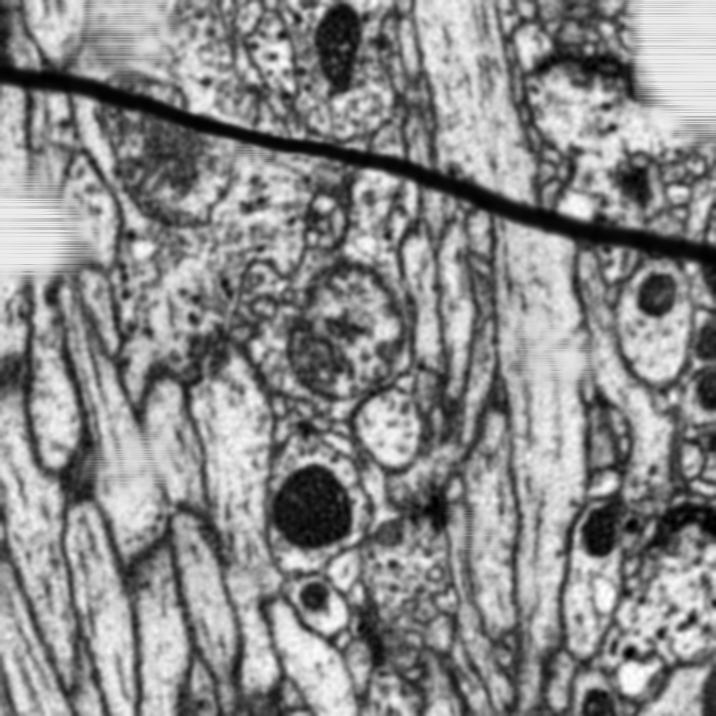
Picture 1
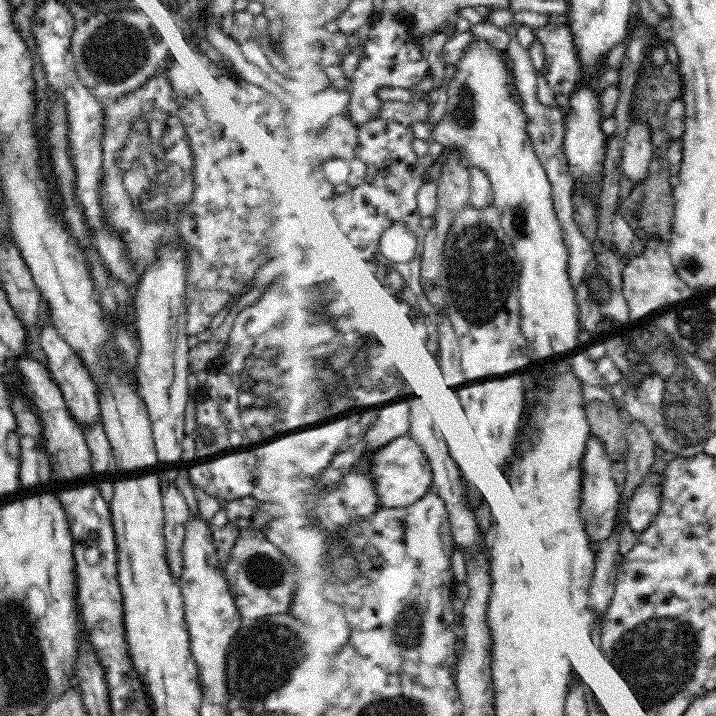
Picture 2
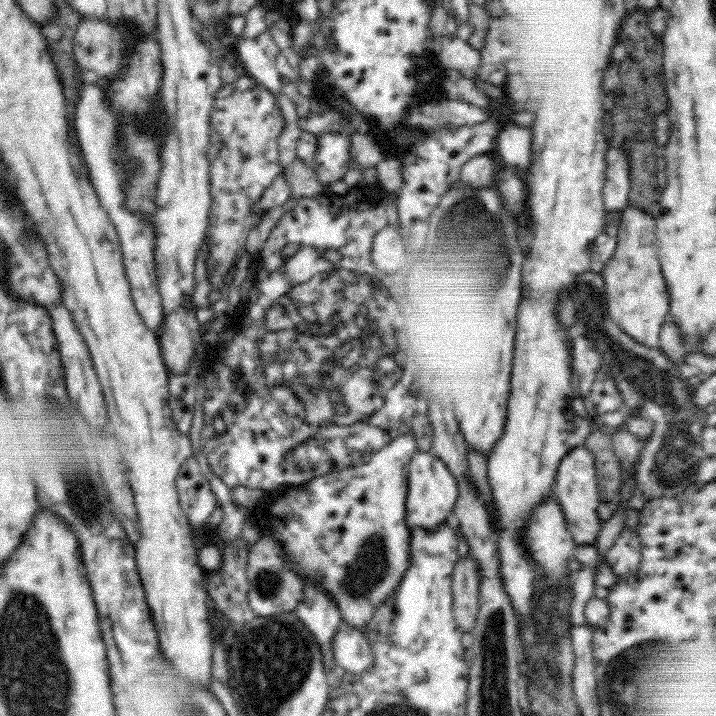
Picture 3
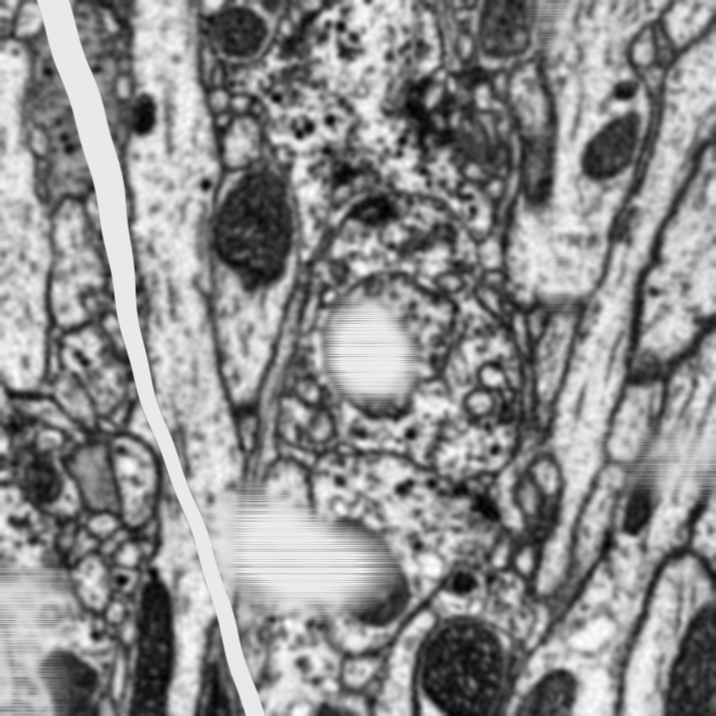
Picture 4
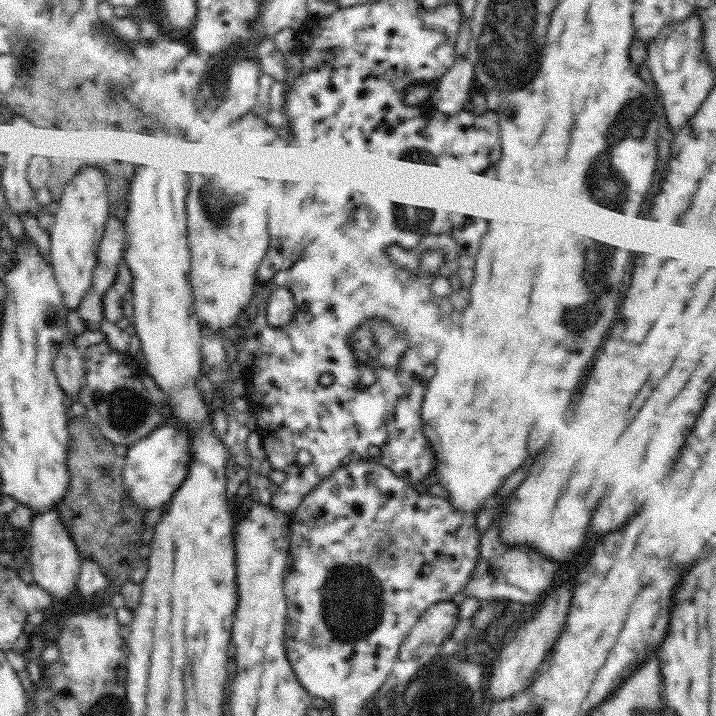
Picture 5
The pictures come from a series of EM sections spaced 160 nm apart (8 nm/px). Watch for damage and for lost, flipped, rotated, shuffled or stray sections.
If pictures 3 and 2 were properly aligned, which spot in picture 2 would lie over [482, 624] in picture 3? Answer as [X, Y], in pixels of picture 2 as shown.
[473, 611]

